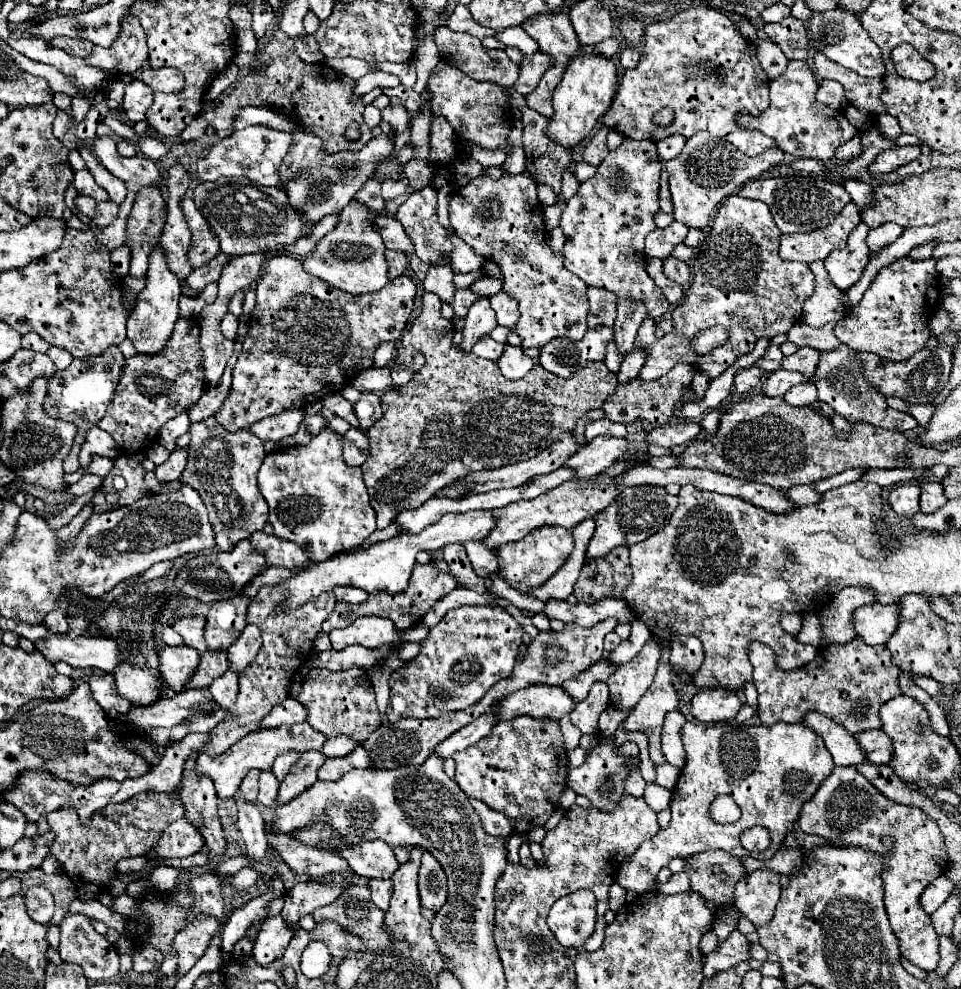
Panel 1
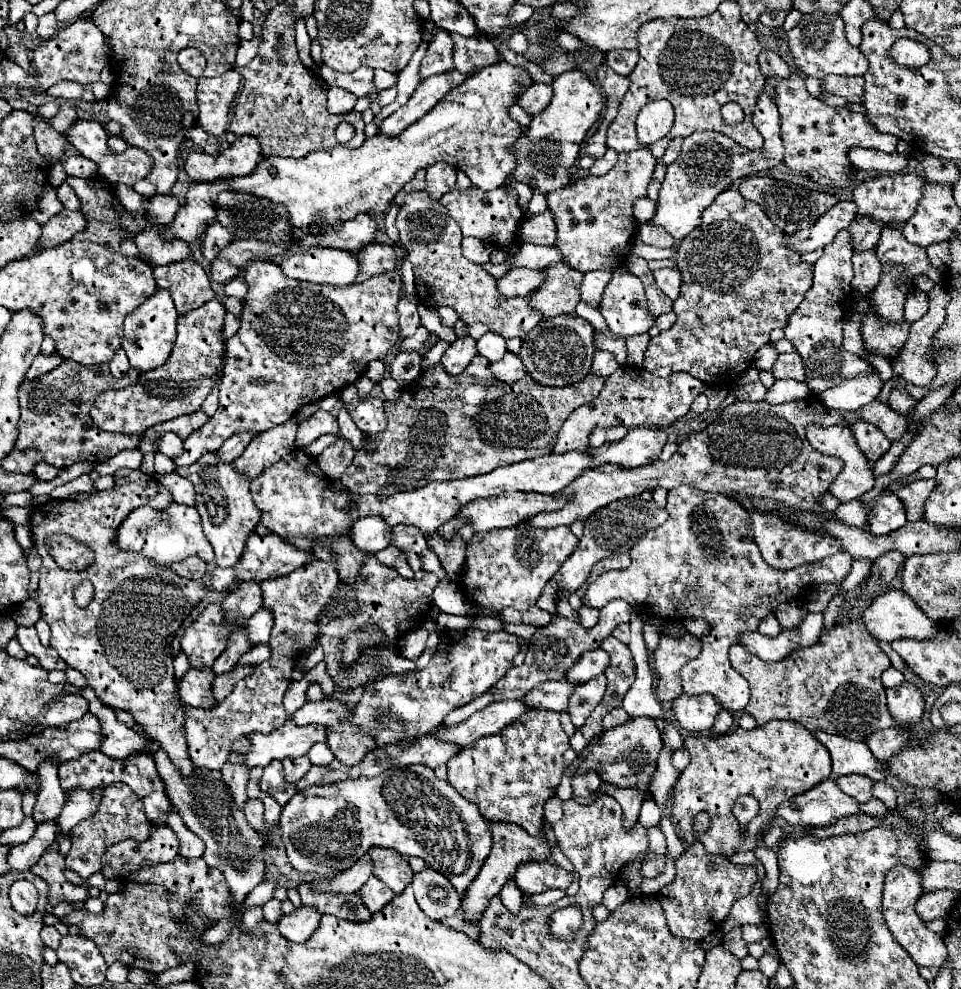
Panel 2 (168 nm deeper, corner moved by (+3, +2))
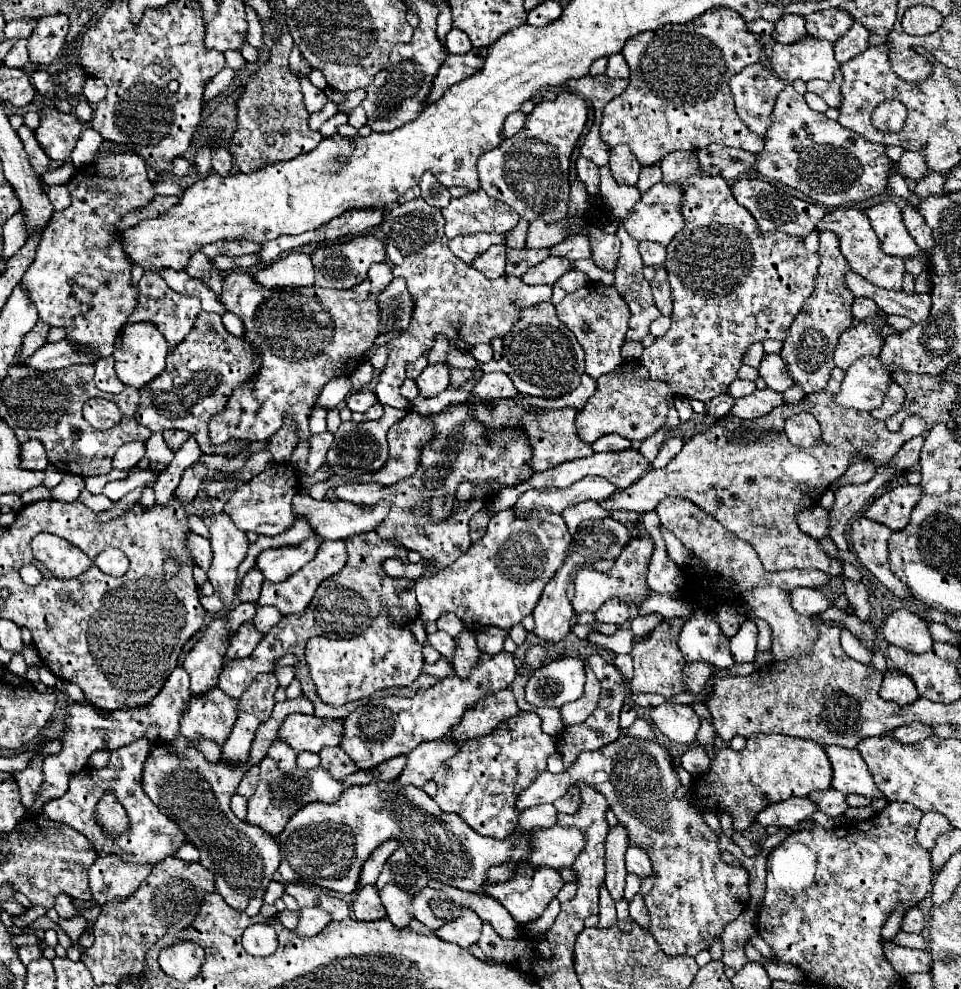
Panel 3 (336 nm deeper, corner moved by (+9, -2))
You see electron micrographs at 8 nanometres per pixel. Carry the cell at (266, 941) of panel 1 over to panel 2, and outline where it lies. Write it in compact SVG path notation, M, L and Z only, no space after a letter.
M300 907L290 915L282 915L282 919L276 923L278 931L284 939L292 939L294 943L304 943L320 923L320 915L312 909Z

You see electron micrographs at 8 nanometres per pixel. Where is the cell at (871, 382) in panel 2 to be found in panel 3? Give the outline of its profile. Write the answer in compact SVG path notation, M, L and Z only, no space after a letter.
M866 355L850 365L842 381L842 389L834 399L838 405L850 409L874 411L882 405L890 385L892 375L886 371L886 365L880 361L880 357Z

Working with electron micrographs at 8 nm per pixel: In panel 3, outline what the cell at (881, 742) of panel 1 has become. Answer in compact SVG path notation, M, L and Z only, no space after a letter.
M910 723L910 725L902 725L902 727L894 729L892 735L902 743L916 743L916 741L922 741L926 737L932 737L934 729L930 725L924 725L924 723Z

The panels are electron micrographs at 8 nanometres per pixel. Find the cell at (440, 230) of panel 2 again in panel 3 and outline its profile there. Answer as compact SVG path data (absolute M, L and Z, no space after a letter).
M412 199L392 207L382 221L386 235L388 261L404 269L408 291L414 295L414 317L406 333L388 341L388 361L380 373L376 395L382 405L396 409L410 409L410 403L400 397L400 385L406 379L406 365L414 363L434 347L438 335L444 335L450 347L470 351L478 343L490 343L494 337L504 337L520 317L520 309L552 299L550 285L526 285L518 277L486 279L468 263L462 263L448 249L444 235L444 217L436 207L426 205L424 199Z

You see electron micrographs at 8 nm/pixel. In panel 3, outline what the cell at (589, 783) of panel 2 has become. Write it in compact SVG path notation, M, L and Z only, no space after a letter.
M570 787L570 791L566 791L566 795L562 795L560 799L554 801L554 807L558 813L574 813L580 807L580 793L576 787Z

